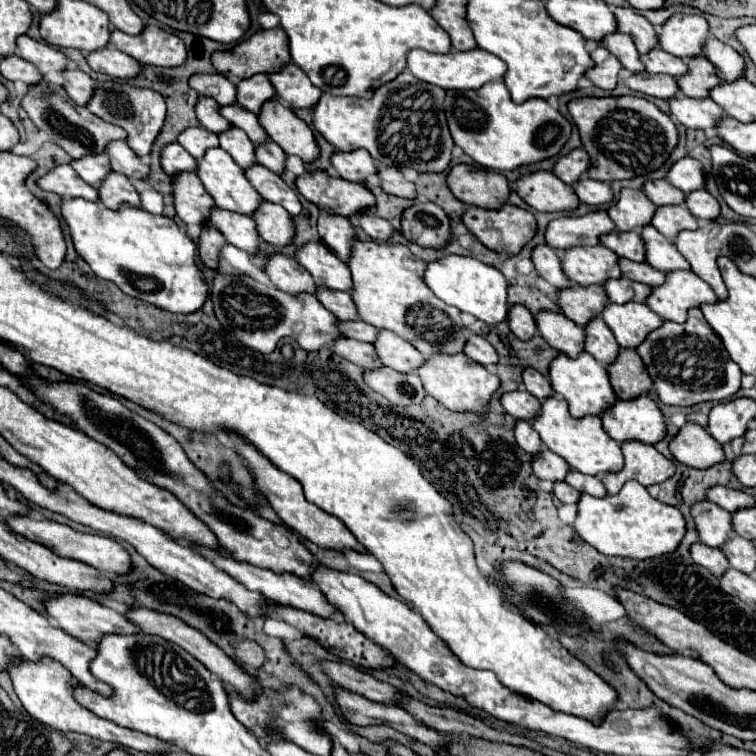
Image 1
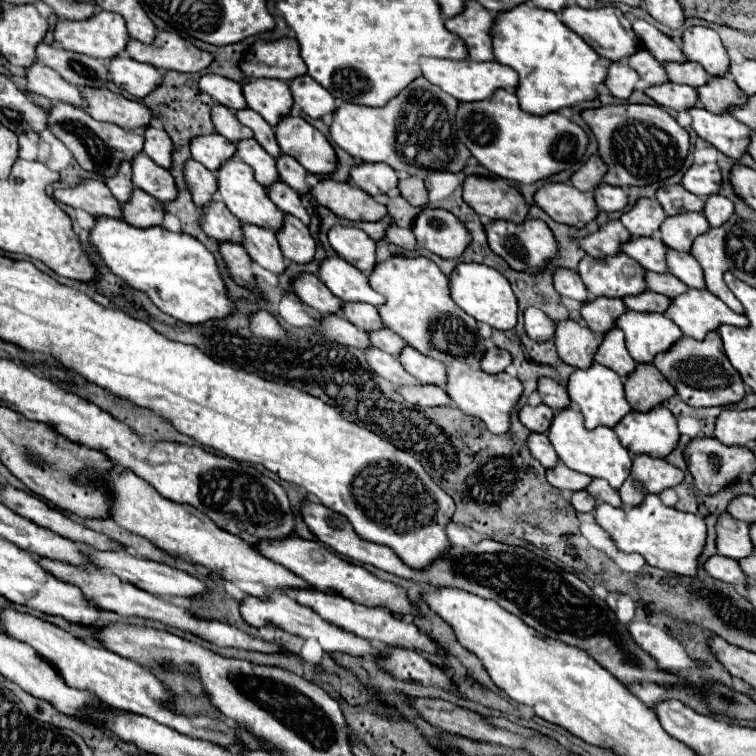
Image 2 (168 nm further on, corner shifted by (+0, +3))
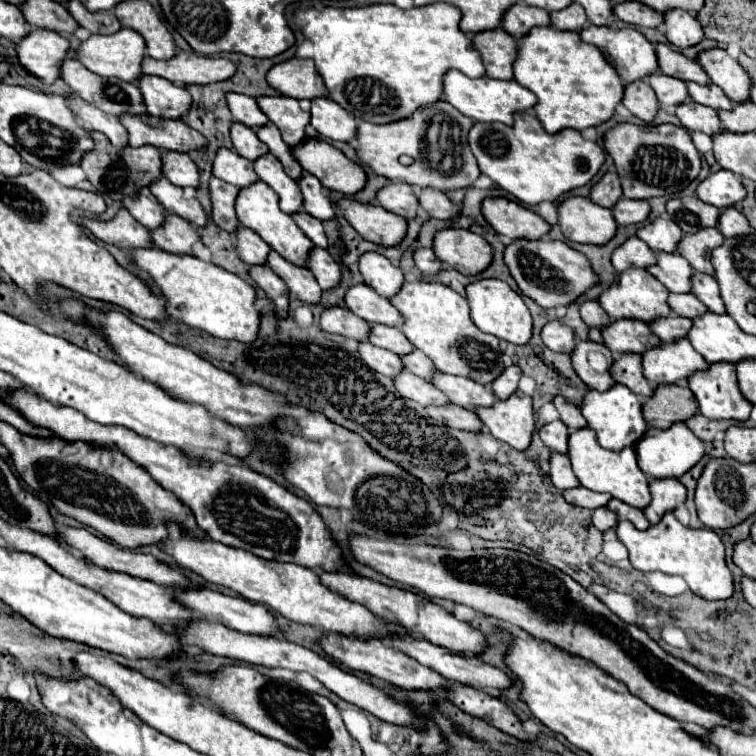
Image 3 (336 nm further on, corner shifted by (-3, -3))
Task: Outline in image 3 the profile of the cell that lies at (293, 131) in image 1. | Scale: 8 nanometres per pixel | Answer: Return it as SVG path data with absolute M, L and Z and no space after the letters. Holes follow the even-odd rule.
M309 138L303 144L295 146L293 154L303 170L319 178L319 182L329 190L351 196L365 188L365 170L325 140Z

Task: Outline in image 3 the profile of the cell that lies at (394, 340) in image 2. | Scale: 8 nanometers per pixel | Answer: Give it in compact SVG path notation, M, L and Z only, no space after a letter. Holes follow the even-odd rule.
M415 350L413 354L401 356L401 360L407 366L407 370L411 370L415 376L423 378L425 382L433 382L433 376L437 374L437 368L421 350Z

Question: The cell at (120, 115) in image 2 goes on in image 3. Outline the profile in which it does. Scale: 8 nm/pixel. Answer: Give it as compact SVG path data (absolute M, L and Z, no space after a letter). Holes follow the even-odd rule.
M125 114L121 118L123 126L129 132L129 144L133 148L151 144L161 150L173 150L189 154L191 150L201 150L207 146L207 140L197 130L191 130L185 122L177 120L161 120L155 116L147 118L133 118Z

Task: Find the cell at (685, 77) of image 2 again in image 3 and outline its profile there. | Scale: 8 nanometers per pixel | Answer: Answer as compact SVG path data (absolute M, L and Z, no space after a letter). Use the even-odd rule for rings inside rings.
M687 82L687 88L689 88L689 94L691 94L693 102L697 102L697 104L709 106L713 110L733 110L733 106L735 106L735 102L731 102L723 94L723 90L715 84L701 86L701 84L695 84L695 82Z

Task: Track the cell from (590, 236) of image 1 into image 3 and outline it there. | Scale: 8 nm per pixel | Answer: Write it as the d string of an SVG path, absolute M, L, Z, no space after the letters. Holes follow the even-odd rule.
M637 236L629 238L625 244L621 244L615 252L613 252L613 266L617 272L623 272L627 268L647 268L655 264L655 252L643 244Z

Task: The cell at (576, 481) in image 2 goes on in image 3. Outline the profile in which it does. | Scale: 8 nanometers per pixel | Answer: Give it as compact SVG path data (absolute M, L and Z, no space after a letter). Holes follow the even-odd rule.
M583 486L573 488L573 490L565 490L565 492L563 492L563 498L565 498L569 504L581 506L581 508L589 508L589 510L595 510L595 508L599 508L599 506L607 506L609 500L611 500L609 494L599 494L599 492L587 490L587 488L583 488Z

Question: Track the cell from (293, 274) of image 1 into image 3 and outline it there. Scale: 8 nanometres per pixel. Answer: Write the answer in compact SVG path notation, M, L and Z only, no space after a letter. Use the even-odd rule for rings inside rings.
M347 308L323 310L323 314L321 314L321 328L325 332L339 334L339 336L351 338L355 342L365 342L367 334L371 332L371 326L363 318L355 316Z

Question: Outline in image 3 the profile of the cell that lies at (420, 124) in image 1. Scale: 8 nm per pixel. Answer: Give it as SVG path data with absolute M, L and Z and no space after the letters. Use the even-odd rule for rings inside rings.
M435 102L429 106L419 108L411 118L391 122L391 124L371 124L361 122L359 124L359 158L373 168L379 176L385 176L391 182L405 182L415 184L419 188L437 188L437 190L461 190L473 186L473 182L479 178L479 168L473 152L467 144L467 134L475 122L467 116L463 116L457 108L453 108L449 102ZM435 120L441 120L439 128L439 142L431 144L427 140L429 128ZM407 154L415 158L413 166L403 166L399 158Z

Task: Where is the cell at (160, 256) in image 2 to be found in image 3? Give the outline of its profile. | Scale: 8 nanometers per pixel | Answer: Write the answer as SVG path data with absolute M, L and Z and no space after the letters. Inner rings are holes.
M159 248L133 250L135 264L149 272L163 296L167 298L167 312L195 330L205 330L215 338L237 340L243 344L251 344L257 340L261 316L255 310L255 288L243 278L215 266L207 264L195 256L177 256L163 252Z

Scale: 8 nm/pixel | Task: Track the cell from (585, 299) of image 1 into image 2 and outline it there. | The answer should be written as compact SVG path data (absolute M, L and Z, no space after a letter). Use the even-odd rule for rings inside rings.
M602 296L602 298L594 298L594 300L588 300L582 304L580 308L580 314L582 314L582 320L588 324L588 328L596 334L604 334L608 332L616 318L626 312L626 306L620 298L608 298L608 296Z

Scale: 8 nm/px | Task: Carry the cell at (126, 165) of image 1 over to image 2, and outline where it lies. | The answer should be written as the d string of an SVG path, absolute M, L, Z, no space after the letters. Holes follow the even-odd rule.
M146 154L136 156L136 160L132 160L130 164L132 164L132 182L136 188L142 188L144 192L152 194L162 202L176 198L176 184L166 168L160 168Z

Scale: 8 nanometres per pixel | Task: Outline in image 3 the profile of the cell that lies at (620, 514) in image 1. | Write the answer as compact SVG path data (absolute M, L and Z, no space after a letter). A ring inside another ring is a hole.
M667 512L657 526L651 526L645 532L637 530L627 520L619 520L615 532L627 546L629 562L633 568L641 572L665 572L683 576L689 588L705 600L727 600L733 596L733 574L725 564L723 542L713 530L687 528L671 512Z

